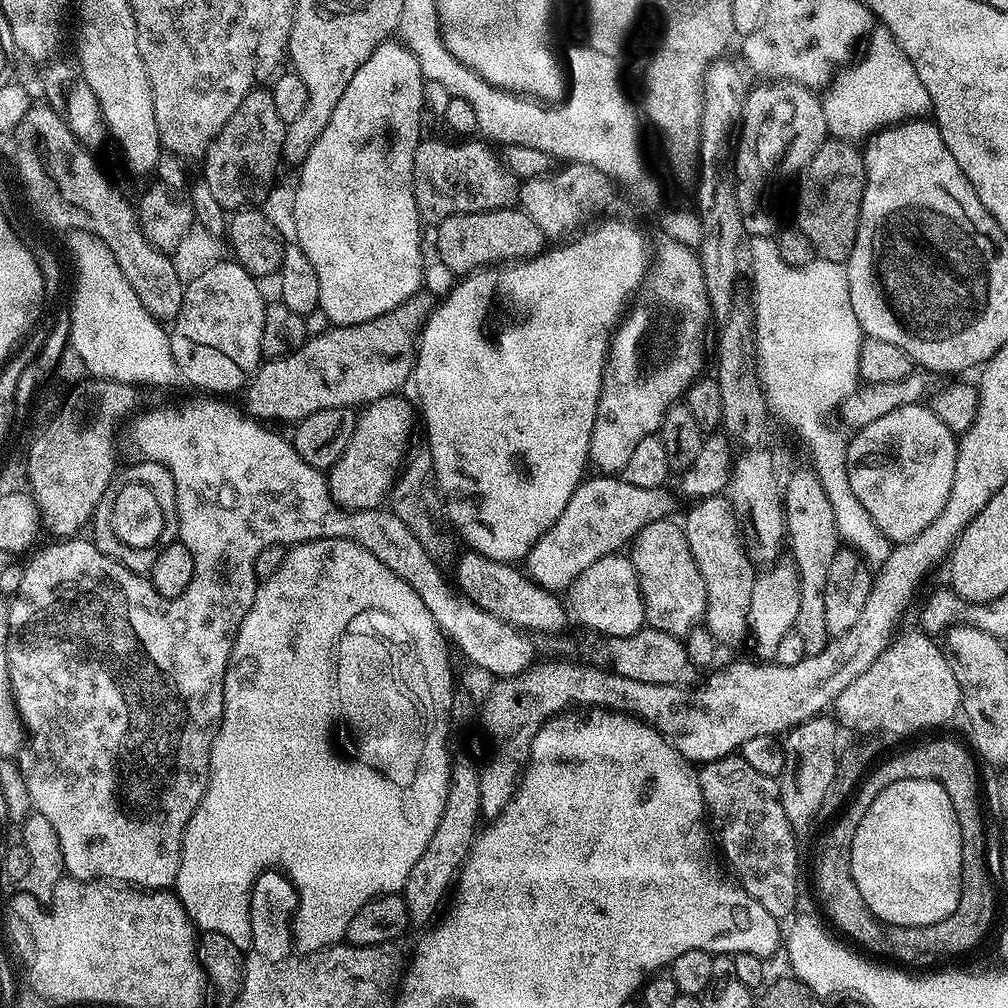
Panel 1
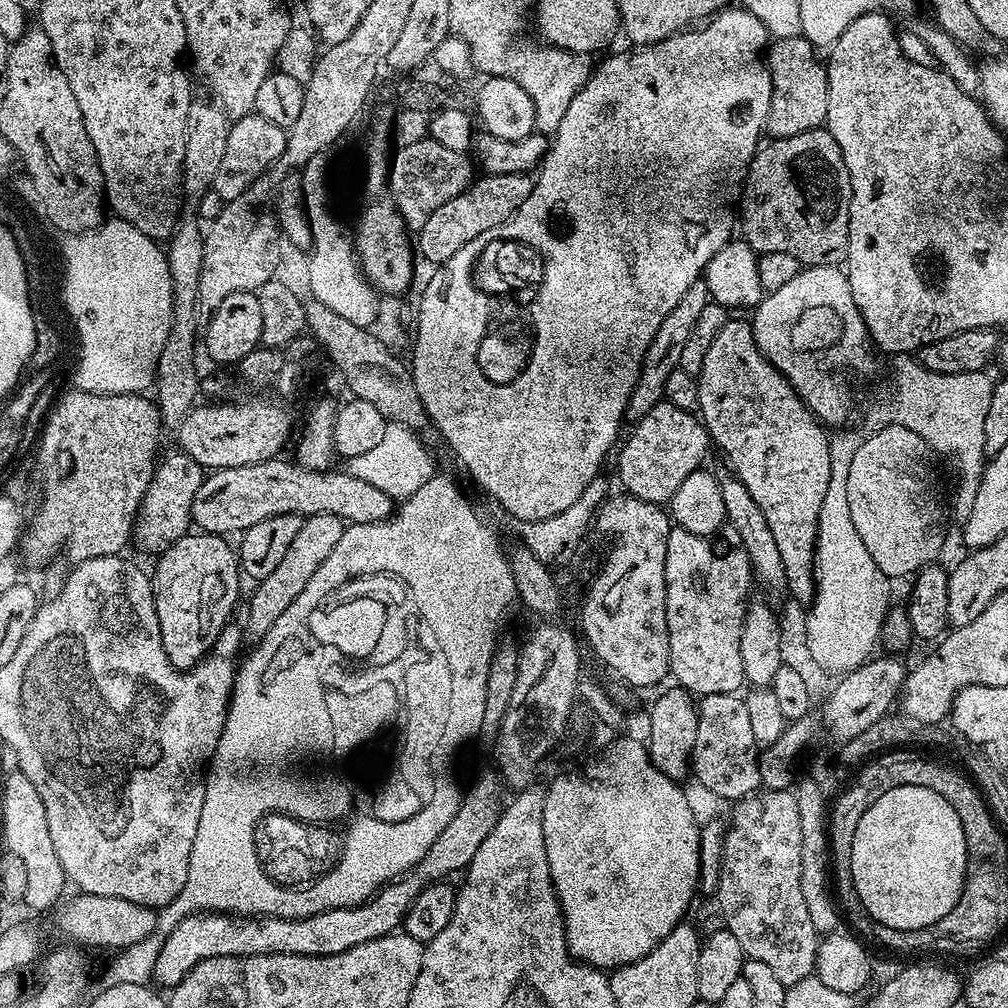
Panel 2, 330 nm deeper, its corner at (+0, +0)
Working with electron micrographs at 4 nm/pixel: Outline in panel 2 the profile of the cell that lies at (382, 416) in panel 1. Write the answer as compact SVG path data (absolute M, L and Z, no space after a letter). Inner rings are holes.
M314 514L301 519L298 534L294 542L290 542L282 562L278 562L274 571L266 574L266 578L253 587L256 589L253 590L252 601L248 604L248 621L243 621L242 624L249 641L261 640L275 619L286 610L286 606L290 606L294 598L298 598L298 594L306 590L306 582L310 582L310 578L314 578L314 570L318 570L318 566L322 566L322 562L330 558L330 550L338 546L345 527L345 521L339 520L334 514Z

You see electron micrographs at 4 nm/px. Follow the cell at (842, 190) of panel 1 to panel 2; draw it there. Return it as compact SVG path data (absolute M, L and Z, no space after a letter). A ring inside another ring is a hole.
M821 126L768 143L772 144L757 147L742 185L743 239L757 254L781 252L788 256L784 258L791 258L800 266L839 265L848 254L848 207L852 187L838 142L834 142L827 127Z

